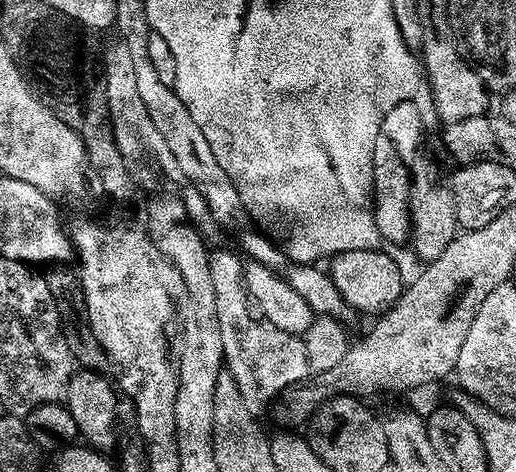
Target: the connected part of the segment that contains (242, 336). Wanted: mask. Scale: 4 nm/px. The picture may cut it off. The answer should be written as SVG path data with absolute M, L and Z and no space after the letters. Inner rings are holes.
M213 251L208 258L210 279L214 281L214 302L218 306L218 330L222 334L224 368L234 378L234 382L238 382L242 398L253 409L259 410L263 404L271 405L285 388L309 379L310 369L306 358L308 346L299 335L284 332L260 318L252 320L253 309L244 286L244 264L241 257L237 256Z

